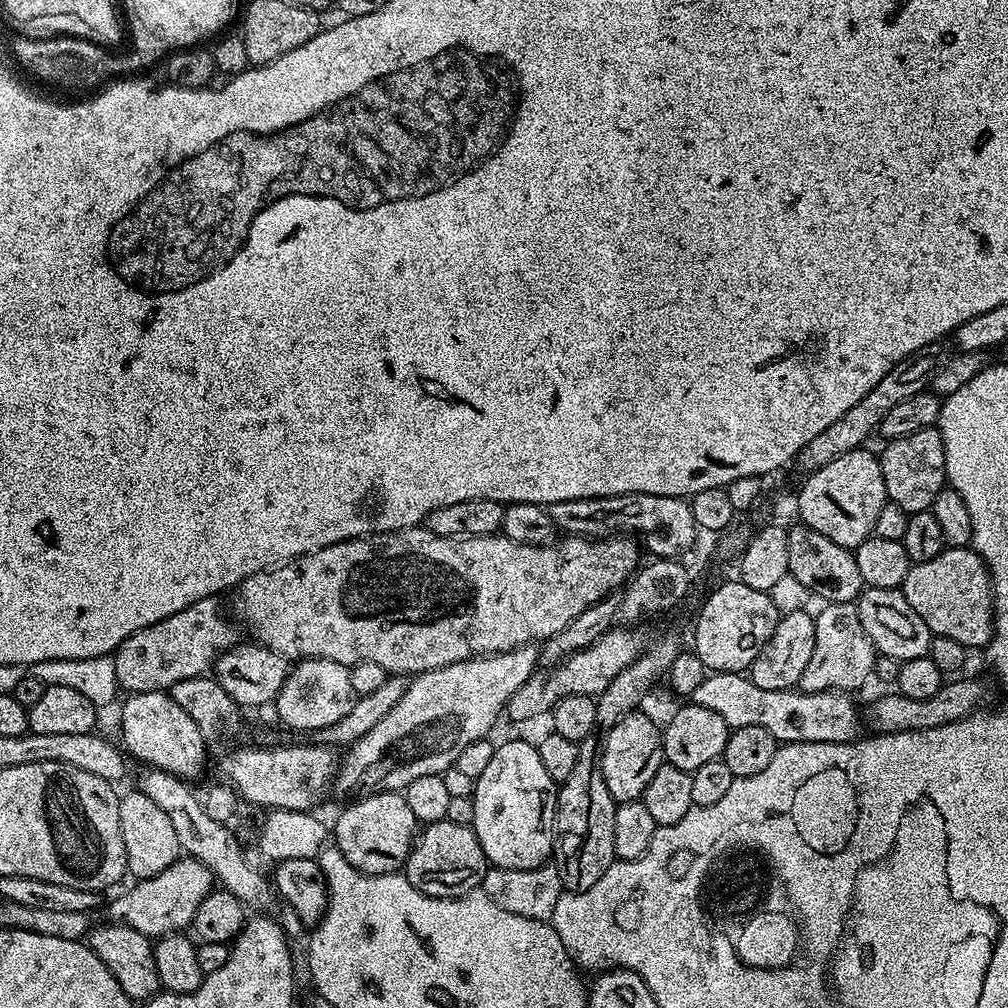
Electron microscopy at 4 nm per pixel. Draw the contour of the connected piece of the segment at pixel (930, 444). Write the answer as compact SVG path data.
M939 427L918 430L883 445L884 453L878 459L882 470L882 482L891 503L902 506L908 513L927 512L934 498L946 487L946 450L942 446Z

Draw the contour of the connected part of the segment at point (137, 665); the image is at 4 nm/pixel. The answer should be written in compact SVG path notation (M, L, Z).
M208 596L186 606L186 610L178 610L178 614L170 614L170 618L162 618L162 622L154 622L154 626L130 634L112 656L121 689L128 694L163 692L186 678L211 673L216 660L238 644L236 628L224 617L220 602Z

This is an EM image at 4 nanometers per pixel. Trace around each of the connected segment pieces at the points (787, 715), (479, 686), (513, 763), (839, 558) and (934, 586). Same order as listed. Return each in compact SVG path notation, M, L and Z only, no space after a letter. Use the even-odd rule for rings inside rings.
M714 672L709 674L702 682L702 686L698 686L698 690L691 692L691 703L698 706L706 706L706 710L714 710L714 714L718 714L726 723L729 729L741 728L742 726L762 726L766 730L770 730L770 734L774 734L774 738L778 742L784 744L809 744L810 742L826 742L827 744L851 744L861 735L860 732L860 716L862 720L862 712L856 709L856 704L852 701L851 695L842 692L801 692L787 688L786 690L761 690L758 686L754 686L754 682L748 679L747 675L739 672Z
M523 644L514 650L506 650L505 652L495 652L489 656L475 656L473 660L463 660L462 662L454 662L450 666L442 666L435 668L429 672L421 672L409 683L406 694L402 694L402 698L398 702L398 706L394 706L392 710L384 718L382 722L378 722L378 726L374 726L374 730L370 730L366 734L362 734L362 738L355 740L345 751L342 756L342 763L339 765L335 787L341 788L344 792L356 792L352 794L367 794L370 792L398 792L404 789L410 782L414 782L414 778L422 778L422 774L434 774L439 776L443 774L447 768L453 767L458 758L458 754L462 754L462 750L466 750L466 746L470 746L470 742L478 742L485 739L489 735L488 731L496 724L496 719L502 716L502 713L508 707L508 700L514 694L518 694L518 690L531 676L535 676L538 671L538 648L536 644Z
M508 740L497 747L486 770L474 781L474 822L470 826L489 865L506 870L534 870L549 863L554 852L557 785L546 774L536 744Z
M796 522L788 528L786 543L790 558L788 575L798 578L813 597L821 596L821 601L829 604L851 604L864 591L866 585L862 574L858 574L855 555L849 549L838 546L838 542L830 542L826 534L818 534L818 530Z
M971 546L945 547L938 558L918 562L908 569L902 585L906 602L926 622L933 636L952 638L967 650L983 649L992 638L992 578L988 567Z

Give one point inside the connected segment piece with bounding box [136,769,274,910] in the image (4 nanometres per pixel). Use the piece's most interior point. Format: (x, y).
(199, 836)

